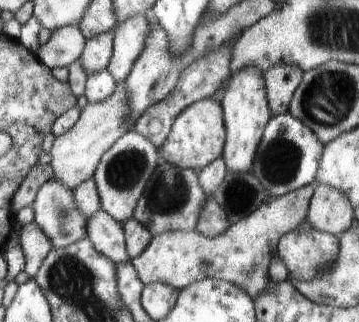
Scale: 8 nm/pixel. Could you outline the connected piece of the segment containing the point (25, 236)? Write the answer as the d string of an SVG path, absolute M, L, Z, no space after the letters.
M34 221L18 227L18 243L26 261L25 273L29 278L34 278L53 249L52 243Z

